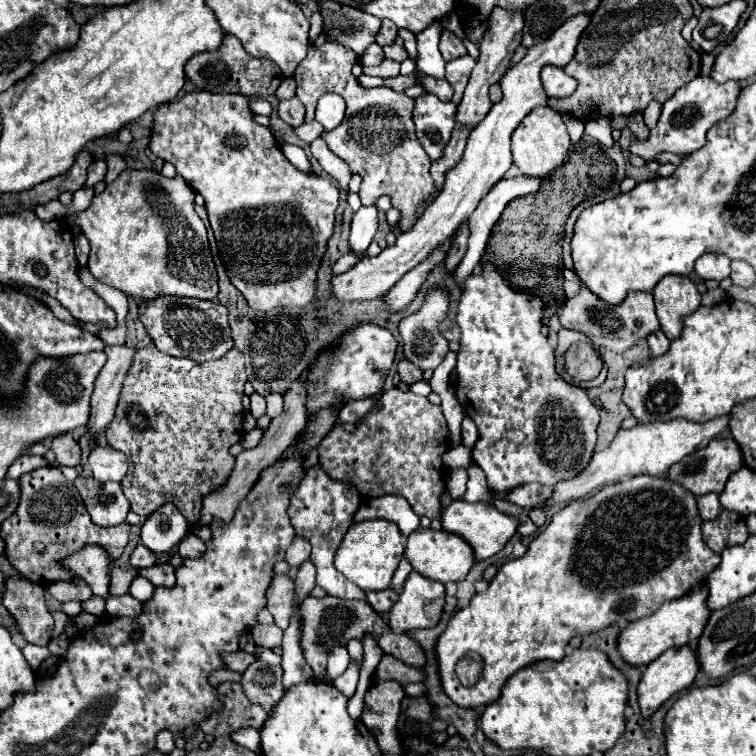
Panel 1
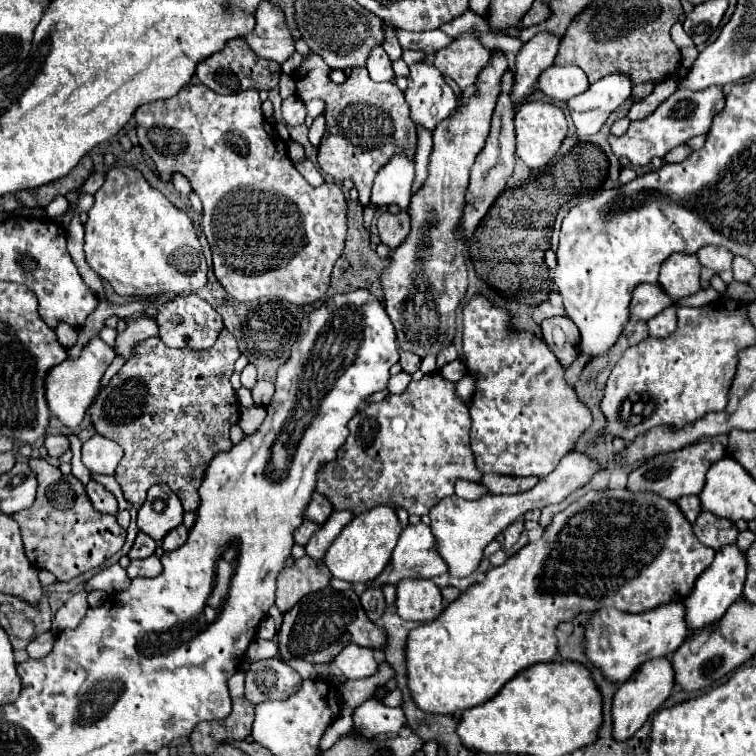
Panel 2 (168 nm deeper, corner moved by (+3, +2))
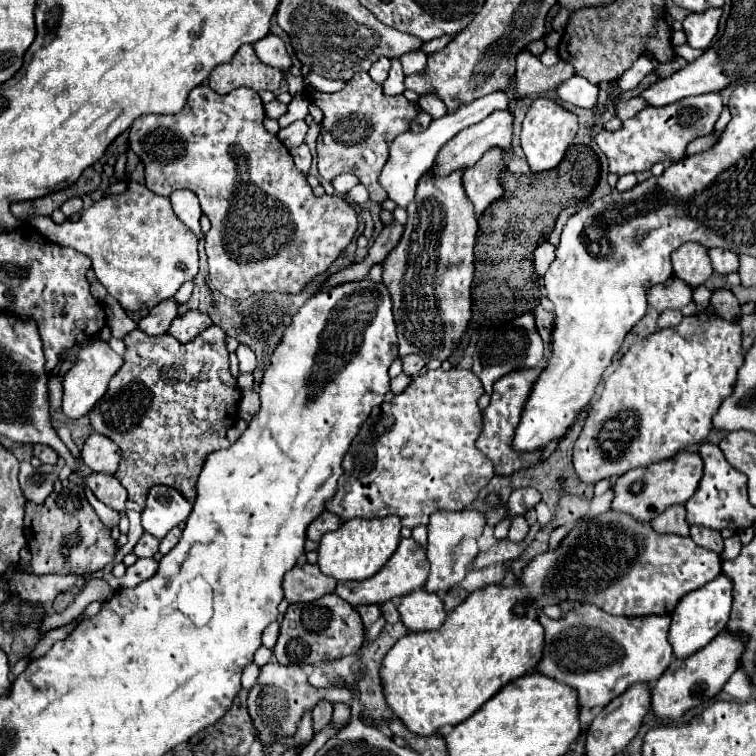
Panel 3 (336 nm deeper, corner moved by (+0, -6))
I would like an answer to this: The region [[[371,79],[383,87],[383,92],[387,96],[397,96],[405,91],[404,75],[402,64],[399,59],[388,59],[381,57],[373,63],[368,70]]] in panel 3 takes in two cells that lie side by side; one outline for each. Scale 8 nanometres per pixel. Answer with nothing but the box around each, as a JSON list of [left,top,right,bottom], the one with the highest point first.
[[368,57,391,85],[383,59,406,96]]

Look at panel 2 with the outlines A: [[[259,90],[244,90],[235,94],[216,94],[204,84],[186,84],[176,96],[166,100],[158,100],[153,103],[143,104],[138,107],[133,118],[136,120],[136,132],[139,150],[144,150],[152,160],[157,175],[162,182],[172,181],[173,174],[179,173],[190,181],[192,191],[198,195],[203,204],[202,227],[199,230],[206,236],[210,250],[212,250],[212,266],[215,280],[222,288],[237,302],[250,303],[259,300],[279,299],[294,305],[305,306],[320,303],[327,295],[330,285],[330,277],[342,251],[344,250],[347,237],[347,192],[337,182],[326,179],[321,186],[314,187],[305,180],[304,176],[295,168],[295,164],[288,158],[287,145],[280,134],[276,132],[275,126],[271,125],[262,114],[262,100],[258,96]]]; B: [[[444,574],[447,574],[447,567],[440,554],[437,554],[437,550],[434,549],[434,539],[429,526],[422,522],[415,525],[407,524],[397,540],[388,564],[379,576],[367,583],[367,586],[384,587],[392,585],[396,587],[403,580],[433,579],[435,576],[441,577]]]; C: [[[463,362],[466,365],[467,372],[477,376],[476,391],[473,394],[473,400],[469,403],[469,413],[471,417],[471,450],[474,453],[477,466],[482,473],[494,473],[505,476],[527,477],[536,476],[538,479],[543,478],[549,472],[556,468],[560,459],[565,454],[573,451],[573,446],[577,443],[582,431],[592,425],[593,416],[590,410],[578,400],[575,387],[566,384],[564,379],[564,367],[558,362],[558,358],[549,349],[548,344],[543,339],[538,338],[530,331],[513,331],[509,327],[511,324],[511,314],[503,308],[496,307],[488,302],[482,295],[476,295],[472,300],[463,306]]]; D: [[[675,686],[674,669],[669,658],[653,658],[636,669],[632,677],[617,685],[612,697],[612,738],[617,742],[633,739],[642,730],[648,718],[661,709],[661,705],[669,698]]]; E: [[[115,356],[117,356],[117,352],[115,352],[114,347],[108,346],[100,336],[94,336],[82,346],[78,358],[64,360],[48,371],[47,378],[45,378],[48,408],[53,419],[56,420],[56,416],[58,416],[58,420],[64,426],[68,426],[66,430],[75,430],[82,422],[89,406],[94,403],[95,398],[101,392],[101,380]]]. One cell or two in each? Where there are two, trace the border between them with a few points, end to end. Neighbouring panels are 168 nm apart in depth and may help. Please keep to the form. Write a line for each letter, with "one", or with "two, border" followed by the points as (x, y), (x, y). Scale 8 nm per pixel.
A: one
B: one
C: one
D: one
E: one

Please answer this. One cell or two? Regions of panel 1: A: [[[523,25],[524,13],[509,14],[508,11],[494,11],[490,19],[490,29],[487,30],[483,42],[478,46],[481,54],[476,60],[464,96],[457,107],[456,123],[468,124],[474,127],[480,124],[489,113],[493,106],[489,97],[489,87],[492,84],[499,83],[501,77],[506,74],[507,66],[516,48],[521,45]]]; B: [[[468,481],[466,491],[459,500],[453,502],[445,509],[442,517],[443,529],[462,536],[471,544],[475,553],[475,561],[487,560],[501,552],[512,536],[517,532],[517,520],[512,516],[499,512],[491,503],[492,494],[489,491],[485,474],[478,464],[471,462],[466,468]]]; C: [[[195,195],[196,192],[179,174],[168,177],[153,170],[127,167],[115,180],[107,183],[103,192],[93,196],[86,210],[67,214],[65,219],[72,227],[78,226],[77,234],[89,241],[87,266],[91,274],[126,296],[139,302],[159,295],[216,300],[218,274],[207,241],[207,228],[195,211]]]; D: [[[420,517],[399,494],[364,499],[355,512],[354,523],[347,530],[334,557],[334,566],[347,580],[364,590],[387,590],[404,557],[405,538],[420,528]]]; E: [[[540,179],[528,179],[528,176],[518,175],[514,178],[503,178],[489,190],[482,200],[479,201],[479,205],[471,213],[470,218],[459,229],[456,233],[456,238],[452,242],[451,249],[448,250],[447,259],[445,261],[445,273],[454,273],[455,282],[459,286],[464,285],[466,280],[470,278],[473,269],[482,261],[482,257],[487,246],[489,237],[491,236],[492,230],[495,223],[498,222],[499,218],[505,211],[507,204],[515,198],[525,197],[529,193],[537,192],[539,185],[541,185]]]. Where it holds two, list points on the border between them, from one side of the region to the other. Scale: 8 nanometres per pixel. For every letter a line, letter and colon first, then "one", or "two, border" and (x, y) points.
A: one
B: two, border (459, 499), (470, 502), (490, 502)
C: one
D: two, border (354, 522), (372, 518), (385, 518), (392, 521), (405, 537)
E: two, border (466, 222), (469, 230), (466, 250), (454, 271)

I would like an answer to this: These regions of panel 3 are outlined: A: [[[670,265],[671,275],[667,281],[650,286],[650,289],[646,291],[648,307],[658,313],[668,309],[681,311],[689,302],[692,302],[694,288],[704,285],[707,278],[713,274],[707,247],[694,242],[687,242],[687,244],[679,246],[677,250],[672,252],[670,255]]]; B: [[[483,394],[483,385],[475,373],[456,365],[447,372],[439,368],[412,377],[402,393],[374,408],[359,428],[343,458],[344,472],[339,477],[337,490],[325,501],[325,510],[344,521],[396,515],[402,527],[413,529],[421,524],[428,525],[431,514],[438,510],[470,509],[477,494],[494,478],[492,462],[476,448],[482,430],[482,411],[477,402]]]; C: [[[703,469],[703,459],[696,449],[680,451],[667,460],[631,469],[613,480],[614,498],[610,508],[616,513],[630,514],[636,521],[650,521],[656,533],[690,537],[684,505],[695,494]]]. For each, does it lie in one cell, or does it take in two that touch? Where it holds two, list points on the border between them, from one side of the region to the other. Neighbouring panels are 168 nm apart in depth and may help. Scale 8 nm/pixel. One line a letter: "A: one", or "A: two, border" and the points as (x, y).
A: two, border (671, 274), (674, 274), (693, 288)
B: one
C: two, border (683, 505), (681, 503), (674, 503), (650, 521)

